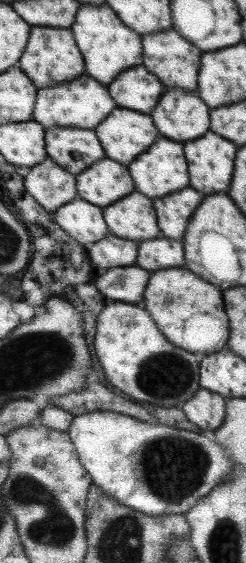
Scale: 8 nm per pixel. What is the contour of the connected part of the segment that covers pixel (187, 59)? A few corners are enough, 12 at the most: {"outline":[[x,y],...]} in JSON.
{"outline":[[177,29],[143,38],[166,89],[199,89],[203,50]]}

